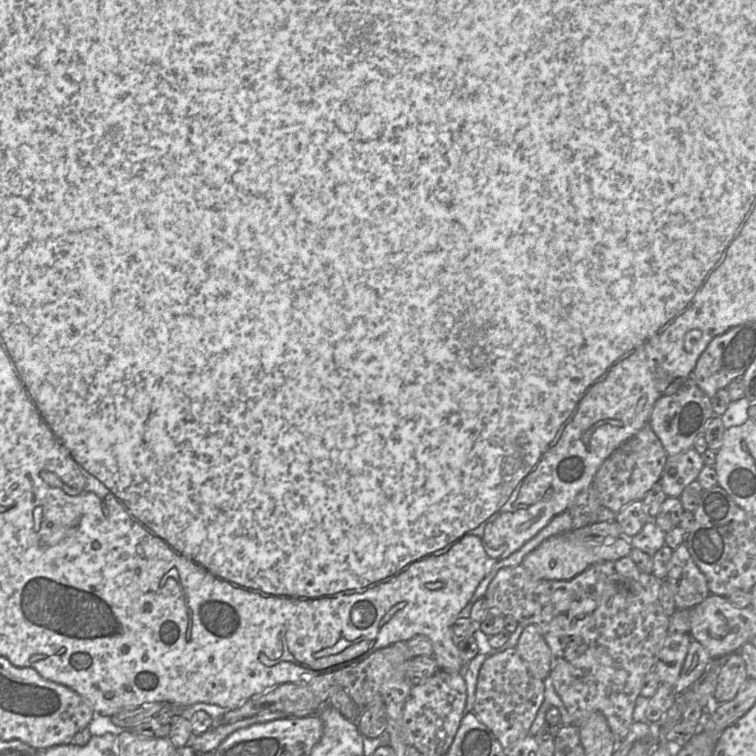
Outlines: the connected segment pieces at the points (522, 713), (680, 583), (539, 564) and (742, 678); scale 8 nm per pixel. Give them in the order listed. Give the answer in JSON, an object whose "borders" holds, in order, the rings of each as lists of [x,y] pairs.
{"borders":[[[[513,647],[484,661],[478,675],[473,713],[494,733],[504,749],[511,749],[529,734],[544,697],[544,681],[532,675]]],[[[685,543],[673,550],[666,581],[677,609],[691,609],[710,595],[706,577],[691,558]]],[[[573,532],[552,536],[525,556],[521,565],[534,577],[543,580],[570,580],[589,566],[606,561],[616,561],[628,556],[632,546],[630,540],[621,536],[616,540],[603,543],[585,543],[573,535]]],[[[739,651],[731,653],[720,669],[715,701],[721,704],[735,698],[748,678],[746,665]]]]}

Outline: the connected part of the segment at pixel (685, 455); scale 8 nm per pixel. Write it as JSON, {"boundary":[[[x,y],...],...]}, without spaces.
{"boundary":[[[694,448],[668,456],[659,480],[665,494],[679,498],[684,488],[697,480],[703,466],[701,454]]]}

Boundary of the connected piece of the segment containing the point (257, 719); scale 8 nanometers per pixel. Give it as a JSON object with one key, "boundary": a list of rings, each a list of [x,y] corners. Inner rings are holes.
{"boundary":[[[265,712],[234,723],[213,725],[206,732],[192,736],[187,746],[203,753],[213,752],[225,738],[238,729],[283,718],[285,718],[285,714],[282,712]]]}

